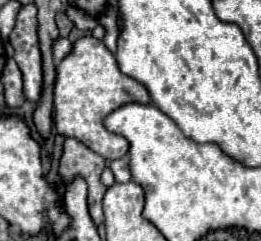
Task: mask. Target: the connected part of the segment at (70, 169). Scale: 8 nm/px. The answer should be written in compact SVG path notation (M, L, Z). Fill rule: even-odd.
M66 139L64 151L60 157L60 175L64 183L68 183L74 175L82 175L88 183L88 207L92 221L98 225L104 221L102 213L102 197L106 193L106 187L100 183L100 175L106 167L106 161L90 151L84 143L78 143L78 139Z

